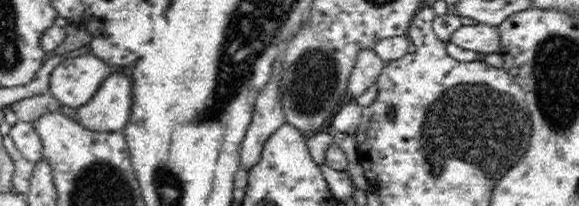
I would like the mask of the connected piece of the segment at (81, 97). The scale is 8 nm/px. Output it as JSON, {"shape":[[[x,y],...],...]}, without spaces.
{"shape":[[[95,55],[65,59],[50,73],[48,90],[59,103],[76,109],[91,101],[115,69]]]}

